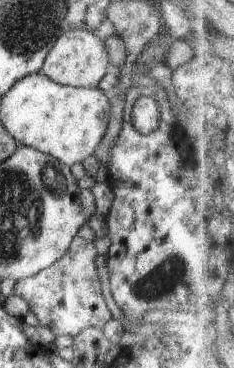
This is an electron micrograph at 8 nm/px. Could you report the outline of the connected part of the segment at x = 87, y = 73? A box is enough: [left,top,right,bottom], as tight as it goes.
[39,30,110,88]

